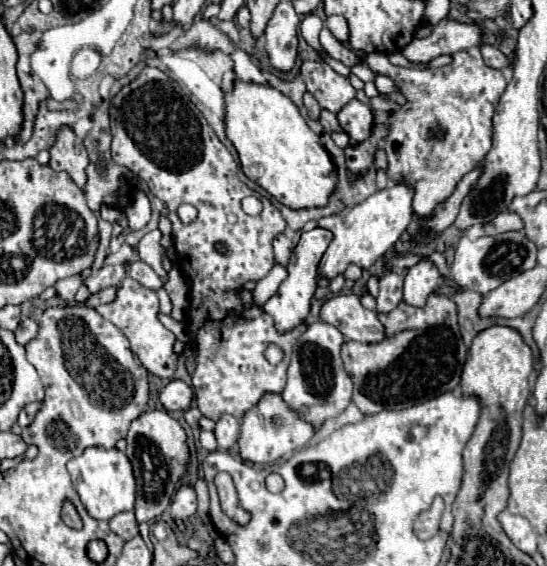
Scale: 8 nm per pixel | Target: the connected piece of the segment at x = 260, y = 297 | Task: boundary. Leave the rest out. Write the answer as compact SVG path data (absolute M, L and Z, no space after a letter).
M274 265L272 267L272 271L262 279L262 281L258 281L258 285L256 285L256 289L254 289L254 301L262 307L264 303L266 303L266 299L270 297L270 295L274 295L274 291L278 291L278 287L280 287L280 283L286 279L286 267L280 267L280 265Z

